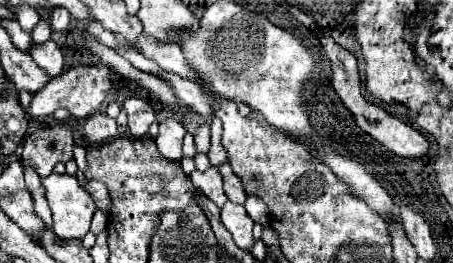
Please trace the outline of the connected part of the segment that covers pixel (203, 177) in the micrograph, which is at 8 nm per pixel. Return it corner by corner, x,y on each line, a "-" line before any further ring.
210,166
206,172
200,172
200,170
194,170
190,174
190,182
200,188
210,200
214,200
218,204
218,208
224,206
224,202
228,200
226,194
224,194
224,188
222,188
222,174
218,172
216,166

